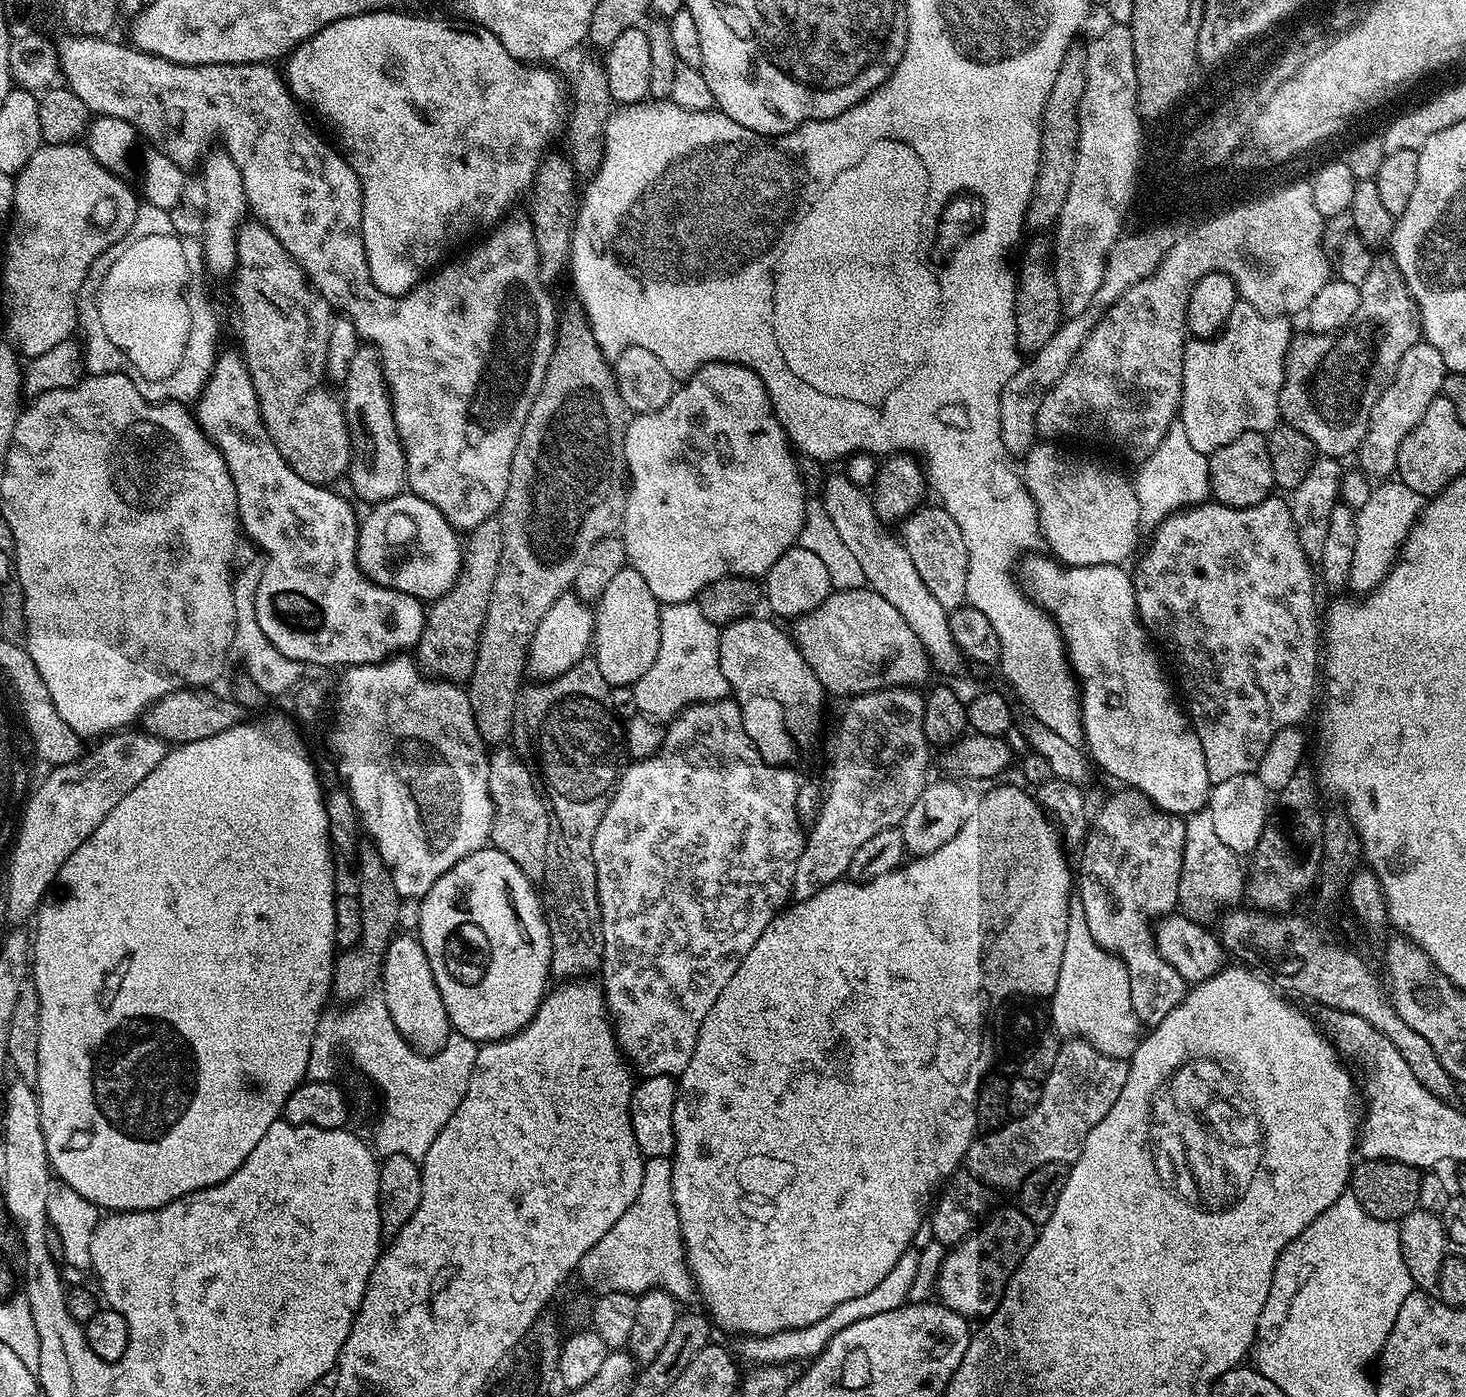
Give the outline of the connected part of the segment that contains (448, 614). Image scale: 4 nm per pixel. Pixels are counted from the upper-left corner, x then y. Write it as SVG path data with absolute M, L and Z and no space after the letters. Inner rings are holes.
M493 518L482 522L482 526L473 528L471 532L467 533L462 544L462 563L458 578L454 582L454 586L450 586L450 590L446 590L446 594L431 601L424 617L424 629L414 649L414 659L417 665L429 677L457 686L463 685L471 678L478 654L478 638L482 626L486 622L486 606L490 602L490 594L494 590L494 578L498 574L498 566L502 562L503 545L502 526L499 519Z

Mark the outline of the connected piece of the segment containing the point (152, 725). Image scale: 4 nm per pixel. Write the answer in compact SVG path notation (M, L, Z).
M208 686L183 688L166 694L160 700L155 700L143 714L143 731L162 738L170 746L175 746L198 742L202 738L214 738L214 734L222 734L222 730L230 730L244 723L246 711L243 706L233 700L231 695L219 696L212 691L216 690Z

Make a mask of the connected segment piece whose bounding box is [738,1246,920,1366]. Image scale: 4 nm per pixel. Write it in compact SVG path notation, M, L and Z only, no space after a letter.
M913 1246L906 1249L902 1258L898 1258L898 1262L894 1262L894 1270L890 1270L890 1274L886 1274L886 1278L882 1278L882 1282L878 1282L878 1286L874 1286L874 1290L869 1290L866 1294L859 1295L858 1298L849 1298L846 1302L838 1302L838 1306L834 1306L834 1310L830 1310L830 1314L826 1314L826 1318L818 1318L818 1322L805 1328L782 1330L778 1334L769 1336L744 1336L741 1339L740 1352L738 1351L739 1359L741 1361L749 1360L747 1363L752 1366L801 1362L800 1360L804 1359L807 1361L809 1358L819 1356L821 1350L830 1342L830 1338L834 1338L834 1334L846 1330L846 1326L854 1326L854 1322L862 1322L862 1318L874 1318L874 1314L882 1314L886 1310L901 1308L903 1304L909 1303L911 1296L908 1295L911 1294L912 1287L916 1284L916 1275L920 1272L918 1248Z

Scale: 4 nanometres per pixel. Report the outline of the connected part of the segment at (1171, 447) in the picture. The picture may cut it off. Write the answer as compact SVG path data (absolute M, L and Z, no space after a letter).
M1179 422L1166 430L1166 436L1162 438L1162 442L1158 442L1154 454L1139 461L1137 468L1140 469L1134 475L1134 487L1138 498L1140 526L1144 530L1155 530L1167 516L1173 516L1182 508L1205 503L1212 491L1208 456L1194 450L1190 438L1186 438L1186 430Z

